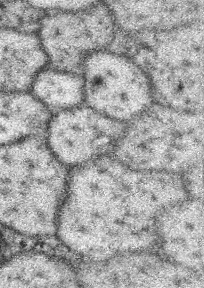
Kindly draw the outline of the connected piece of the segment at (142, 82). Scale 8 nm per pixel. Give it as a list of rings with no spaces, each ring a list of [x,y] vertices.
[[[92,53],[83,61],[84,73],[80,75],[88,77],[86,103],[92,109],[102,111],[102,105],[106,105],[108,117],[130,121],[130,117],[138,117],[138,113],[142,113],[142,109],[150,105],[150,81],[146,81],[146,73],[142,73],[142,69],[136,67],[128,57],[116,57],[112,53]]]

